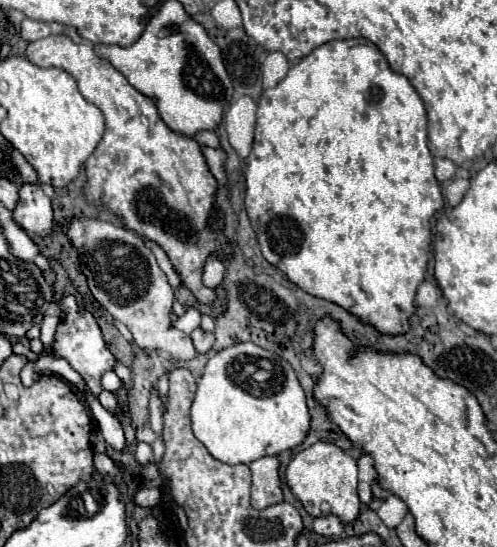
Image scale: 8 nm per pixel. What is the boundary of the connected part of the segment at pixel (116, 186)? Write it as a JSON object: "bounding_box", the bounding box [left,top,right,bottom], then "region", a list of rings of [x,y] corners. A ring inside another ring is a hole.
{"bounding_box":[26,35,232,305],"region":[[[50,35],[28,43],[26,59],[38,67],[60,67],[68,71],[84,95],[106,117],[106,131],[86,161],[86,199],[116,213],[128,229],[144,239],[156,241],[168,255],[182,283],[198,301],[210,305],[214,291],[202,285],[202,267],[210,253],[228,259],[232,249],[220,233],[208,229],[206,219],[214,215],[216,179],[206,167],[200,145],[172,131],[158,113],[156,103],[134,89],[126,77],[106,59],[94,53],[92,43],[76,45],[68,35]]]}

